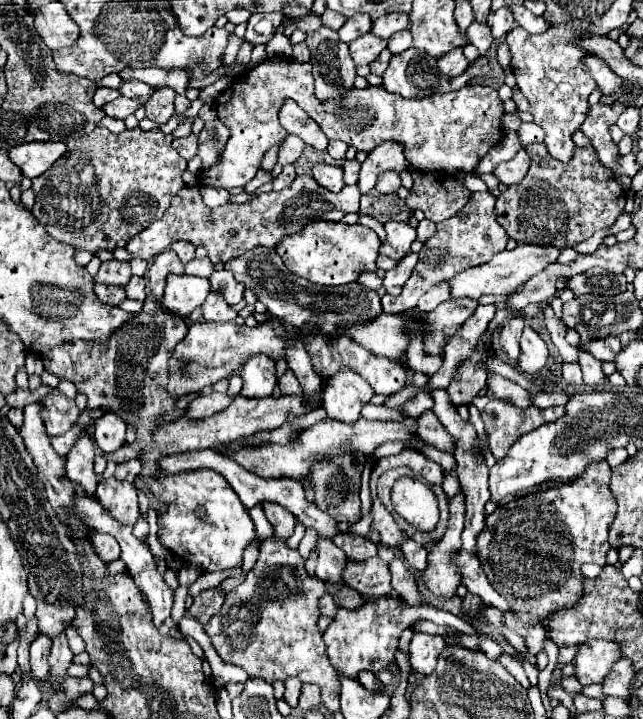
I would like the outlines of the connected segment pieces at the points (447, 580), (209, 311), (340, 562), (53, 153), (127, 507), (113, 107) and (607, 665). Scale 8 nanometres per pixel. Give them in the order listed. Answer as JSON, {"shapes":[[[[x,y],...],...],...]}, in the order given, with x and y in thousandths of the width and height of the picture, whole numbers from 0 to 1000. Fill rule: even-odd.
{"shapes":[[[[714,683],[698,697],[698,727],[689,750],[670,764],[664,775],[664,791],[655,800],[658,814],[686,833],[701,833],[717,811],[717,791],[701,775],[717,766],[717,739],[723,725],[723,688]]],[[[325,408],[313,427],[316,427],[316,444],[319,446],[350,449],[350,446],[362,446],[369,441],[369,435],[350,421],[350,416],[341,408]]],[[[496,747],[493,752],[493,791],[490,800],[502,805],[512,814],[530,814],[530,797],[533,786],[540,783],[540,775],[533,775],[533,766],[527,766],[521,758],[515,758],[515,750]]],[[[36,199],[14,210],[14,221],[33,235],[36,246],[54,249],[70,241],[89,218],[101,213],[101,199]]],[[[166,666],[151,675],[151,694],[157,697],[160,708],[182,722],[188,730],[207,733],[216,722],[216,702],[213,702],[213,683],[198,669]]],[[[182,135],[179,140],[166,143],[166,146],[160,149],[160,154],[163,154],[163,160],[170,160],[170,163],[194,166],[198,160],[210,157],[210,154],[213,154],[213,149],[219,149],[219,140],[216,140],[216,138],[201,138],[201,135]]],[[[932,889],[932,892],[904,894],[897,903],[897,911],[891,917],[894,942],[900,944],[900,950],[907,955],[935,950],[938,942],[944,939],[944,930],[950,930],[950,925],[963,914],[966,914],[963,894],[956,894],[956,892]]]]}

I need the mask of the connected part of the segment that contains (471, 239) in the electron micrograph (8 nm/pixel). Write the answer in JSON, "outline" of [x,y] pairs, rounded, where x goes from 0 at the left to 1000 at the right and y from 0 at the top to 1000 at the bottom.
{"outline":[[[736,268],[729,282],[701,305],[680,313],[677,330],[670,330],[661,344],[652,349],[652,363],[642,382],[627,396],[627,405],[621,413],[593,413],[593,424],[599,435],[624,435],[633,430],[642,430],[652,419],[652,413],[670,398],[687,391],[697,391],[720,374],[751,369],[764,363],[764,357],[785,346],[788,341],[788,324],[782,324],[782,316],[770,307],[770,274],[764,268]]]}

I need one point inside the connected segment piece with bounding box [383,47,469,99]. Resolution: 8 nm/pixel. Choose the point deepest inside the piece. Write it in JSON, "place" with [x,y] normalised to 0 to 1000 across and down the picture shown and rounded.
{"place":[641,103]}

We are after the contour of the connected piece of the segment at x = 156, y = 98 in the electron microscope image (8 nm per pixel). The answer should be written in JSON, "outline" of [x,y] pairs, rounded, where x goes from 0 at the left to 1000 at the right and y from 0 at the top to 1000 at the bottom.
{"outline":[[[264,121],[243,124],[238,135],[229,140],[229,163],[244,171],[260,171],[269,163],[269,138],[275,129]]]}

